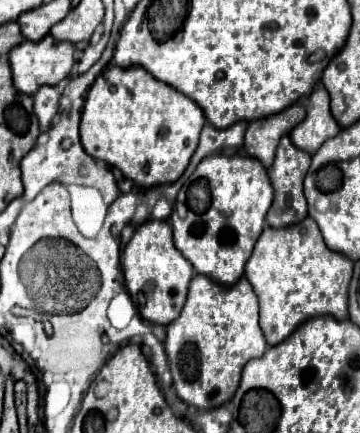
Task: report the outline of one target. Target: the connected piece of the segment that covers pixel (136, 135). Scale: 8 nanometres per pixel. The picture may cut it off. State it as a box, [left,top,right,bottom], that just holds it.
[80,65,206,189]

